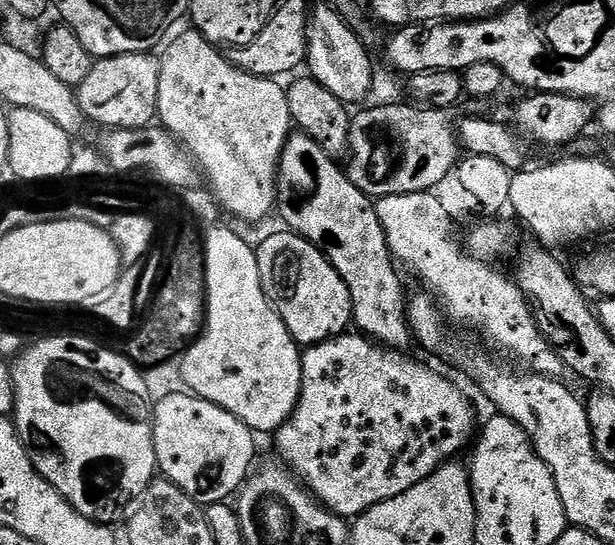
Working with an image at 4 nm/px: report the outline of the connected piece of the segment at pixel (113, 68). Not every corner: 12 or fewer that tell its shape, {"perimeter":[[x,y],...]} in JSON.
{"perimeter":[[152,52],[105,56],[75,89],[104,130],[158,116]]}

